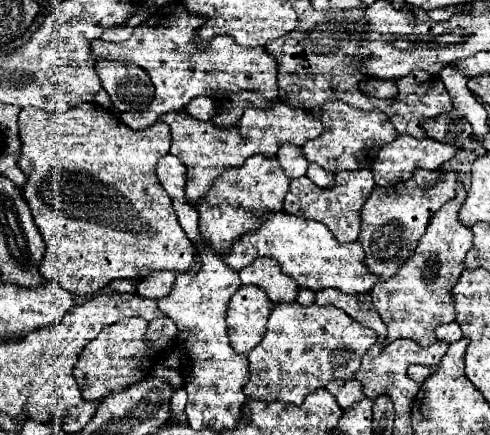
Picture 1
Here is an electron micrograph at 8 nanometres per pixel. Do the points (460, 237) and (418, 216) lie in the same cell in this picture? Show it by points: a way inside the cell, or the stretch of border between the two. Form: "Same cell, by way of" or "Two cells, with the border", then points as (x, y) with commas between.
Two cells, with the border (400, 268), (416, 251), (418, 242), (426, 233), (426, 228), (432, 216), (444, 204), (447, 204), (457, 196), (457, 187), (462, 182)

